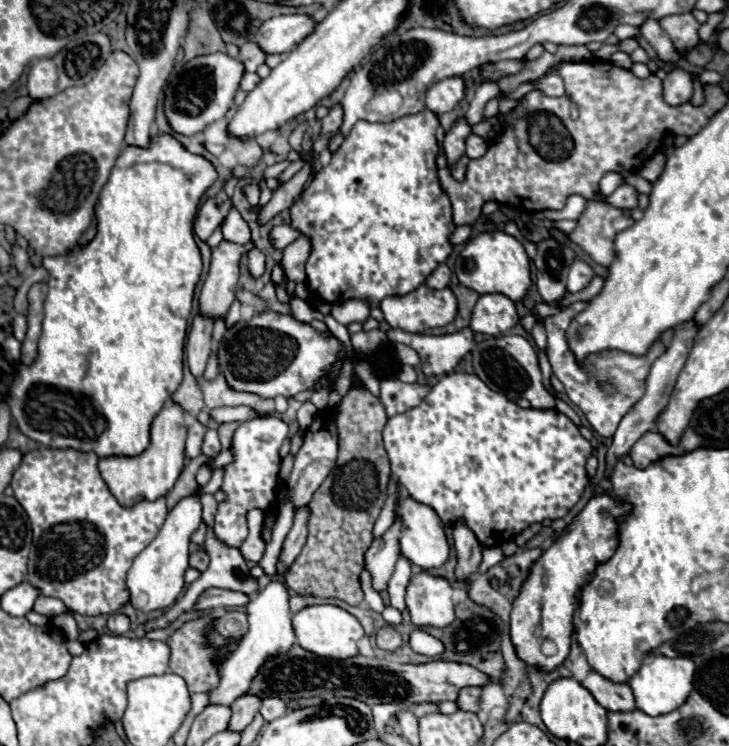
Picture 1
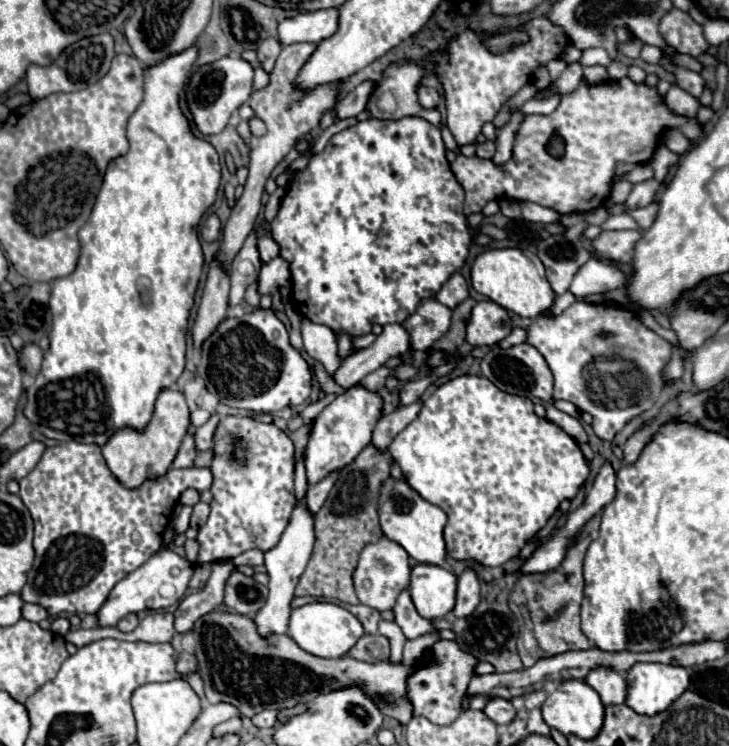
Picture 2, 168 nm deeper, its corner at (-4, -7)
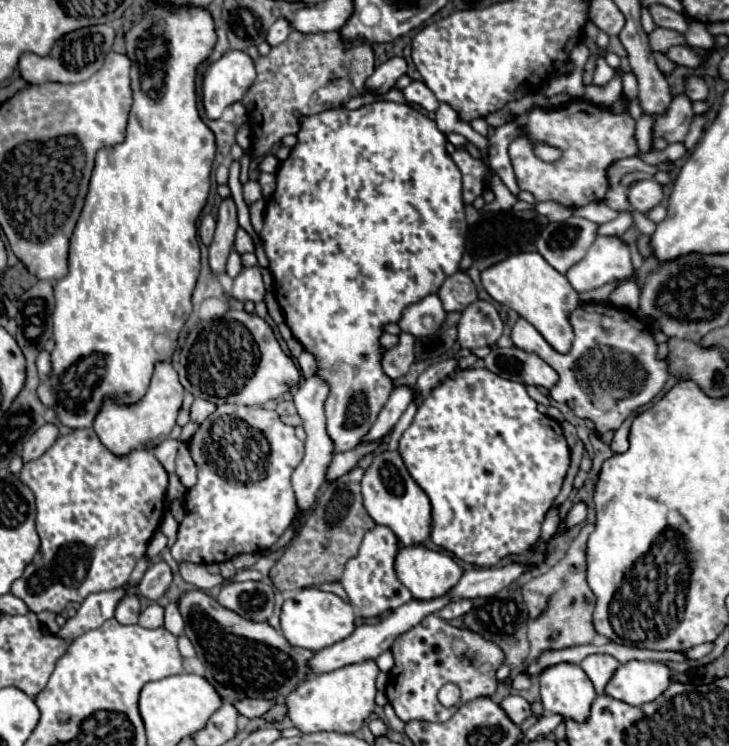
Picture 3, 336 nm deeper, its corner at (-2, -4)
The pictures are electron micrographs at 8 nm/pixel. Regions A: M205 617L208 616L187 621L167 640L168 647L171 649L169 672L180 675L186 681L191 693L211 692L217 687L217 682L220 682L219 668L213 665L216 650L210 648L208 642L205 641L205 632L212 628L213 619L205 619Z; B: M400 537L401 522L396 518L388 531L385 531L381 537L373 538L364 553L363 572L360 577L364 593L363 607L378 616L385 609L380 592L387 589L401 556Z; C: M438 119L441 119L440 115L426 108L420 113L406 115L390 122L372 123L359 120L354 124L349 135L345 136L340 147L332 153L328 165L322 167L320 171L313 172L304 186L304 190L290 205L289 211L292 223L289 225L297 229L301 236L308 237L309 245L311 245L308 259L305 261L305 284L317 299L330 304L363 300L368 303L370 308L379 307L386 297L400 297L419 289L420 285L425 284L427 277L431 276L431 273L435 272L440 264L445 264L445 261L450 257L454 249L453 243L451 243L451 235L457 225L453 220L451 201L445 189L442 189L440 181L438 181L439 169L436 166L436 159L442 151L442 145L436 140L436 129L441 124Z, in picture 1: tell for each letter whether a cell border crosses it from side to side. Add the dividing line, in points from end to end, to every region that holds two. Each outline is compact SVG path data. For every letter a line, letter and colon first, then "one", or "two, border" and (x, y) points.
A: one
B: two, border (363, 570), (369, 575), (371, 586), (379, 593)
C: one

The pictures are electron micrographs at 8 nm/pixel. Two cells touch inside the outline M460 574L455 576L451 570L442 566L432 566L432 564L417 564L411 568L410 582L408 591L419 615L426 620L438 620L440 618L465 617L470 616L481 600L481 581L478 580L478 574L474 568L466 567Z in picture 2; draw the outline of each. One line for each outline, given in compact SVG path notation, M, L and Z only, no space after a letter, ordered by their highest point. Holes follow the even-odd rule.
M417 564L411 568L407 589L420 616L431 621L450 618L457 590L457 576L451 570L432 564Z
M466 567L457 576L457 590L454 609L451 612L452 617L470 616L481 600L481 581L478 580L478 574L474 568Z

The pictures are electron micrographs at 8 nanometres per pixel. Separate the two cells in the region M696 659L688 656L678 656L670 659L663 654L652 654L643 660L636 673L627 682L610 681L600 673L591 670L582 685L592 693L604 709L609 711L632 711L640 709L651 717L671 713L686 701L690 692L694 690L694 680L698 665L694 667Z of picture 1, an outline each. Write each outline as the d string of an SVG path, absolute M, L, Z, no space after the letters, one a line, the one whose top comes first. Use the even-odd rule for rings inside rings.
M652 654L643 660L636 673L628 679L628 686L631 687L635 709L640 709L651 717L671 713L678 709L686 701L690 692L694 690L694 680L698 665L694 667L696 659L688 656L678 656L670 659L663 654Z
M591 670L582 681L582 685L592 693L598 704L607 709L607 712L632 711L636 707L632 689L627 682L610 681Z

